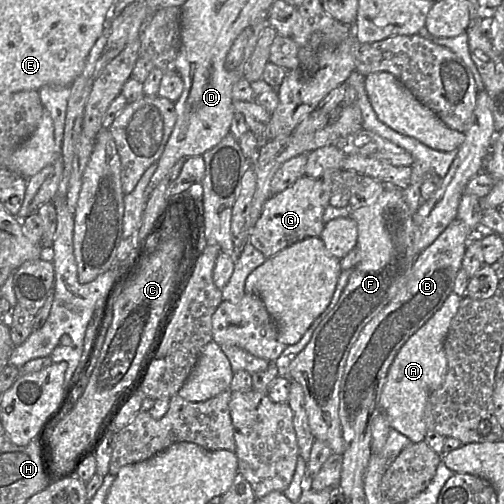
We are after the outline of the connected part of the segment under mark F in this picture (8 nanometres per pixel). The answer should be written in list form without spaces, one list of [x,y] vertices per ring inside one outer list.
[[[385,185],[386,189],[372,204],[352,210],[350,217],[358,229],[357,263],[351,269],[348,282],[336,305],[324,316],[306,347],[293,357],[287,365],[287,377],[296,381],[303,390],[304,406],[308,424],[315,440],[329,444],[332,454],[343,454],[347,449],[339,416],[339,384],[344,372],[349,352],[363,328],[376,317],[395,297],[409,275],[418,252],[414,246],[413,214],[405,202],[401,189]]]

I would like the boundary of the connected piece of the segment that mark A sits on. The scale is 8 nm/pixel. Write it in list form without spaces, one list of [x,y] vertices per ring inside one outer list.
[[[451,293],[441,308],[401,347],[393,360],[380,396],[380,407],[391,428],[409,438],[412,443],[424,440],[428,431],[425,409],[429,395],[443,383],[447,373],[444,342],[462,297]]]

